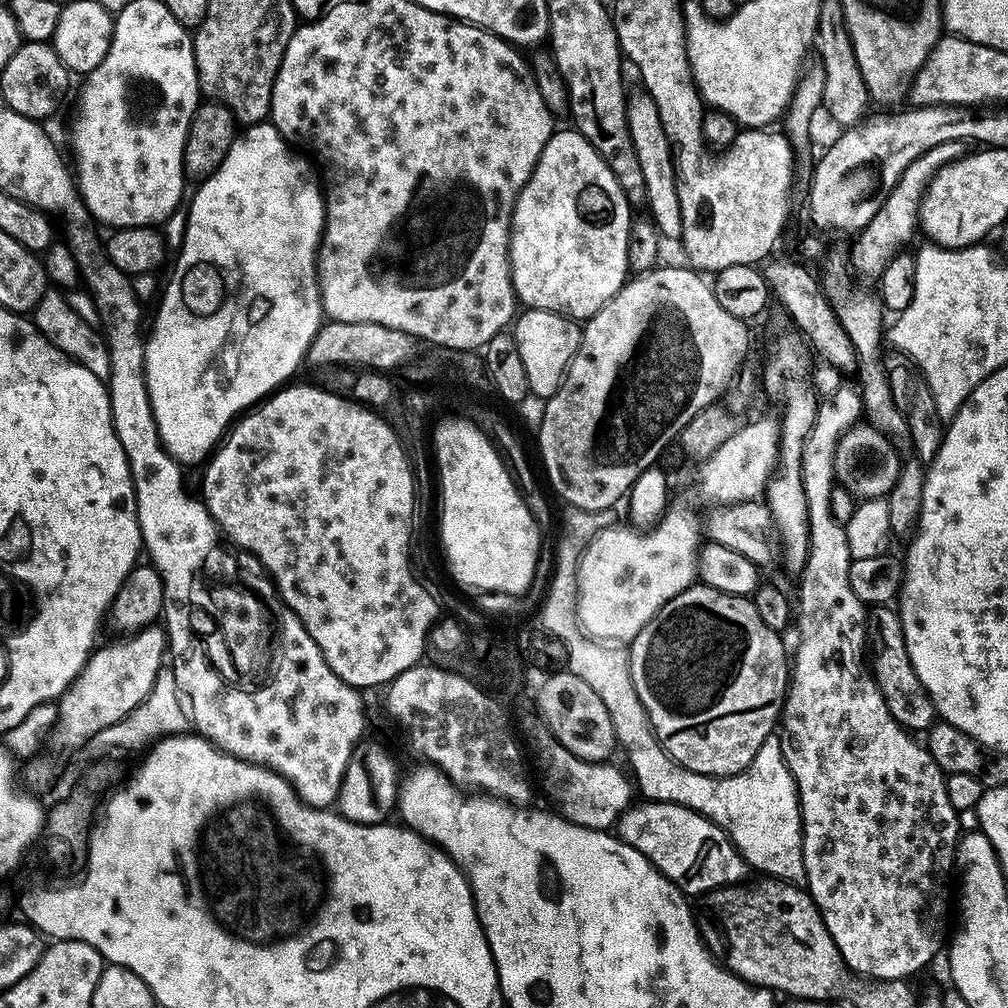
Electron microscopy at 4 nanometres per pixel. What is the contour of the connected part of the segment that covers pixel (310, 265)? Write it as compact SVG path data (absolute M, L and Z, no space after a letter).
M270 122L245 127L233 140L222 166L218 166L215 174L197 187L200 189L197 190L196 197L192 200L192 206L190 205L187 209L188 220L184 230L184 241L178 248L180 257L177 258L176 265L172 268L172 277L169 278L168 285L165 288L163 285L162 295L159 297L160 305L156 308L156 321L152 324L152 333L149 336L147 333L144 344L144 382L148 387L148 398L156 430L168 455L175 458L181 465L196 464L199 460L207 461L210 453L221 443L222 437L241 413L251 409L257 402L263 401L285 382L291 381L293 379L291 376L295 374L300 359L302 361L305 359L309 345L315 340L316 333L322 327L320 285L316 279L316 257L322 243L324 197L313 165L311 163L308 165L299 154L301 155L299 151L290 147L288 141Z

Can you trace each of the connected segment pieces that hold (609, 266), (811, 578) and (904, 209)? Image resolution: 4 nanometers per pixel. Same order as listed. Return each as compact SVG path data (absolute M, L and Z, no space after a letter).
M569 130L569 132L553 131L538 158L536 169L532 172L531 178L525 182L524 189L516 198L516 207L512 209L512 226L508 238L508 266L512 270L512 289L516 292L517 301L525 309L541 308L547 312L559 312L577 322L601 312L605 304L614 299L620 292L630 276L627 248L628 235L634 223L631 211L633 212L633 209L630 207L628 199L625 198L623 190L618 186L614 174L608 169L608 163L594 150L594 146L590 146L590 142L586 142L586 138L575 130Z
M855 387L840 388L828 401L821 403L816 409L816 421L810 430L810 434L804 443L802 450L802 466L800 473L804 479L804 493L806 494L806 506L808 507L808 561L804 567L800 580L800 645L794 653L794 663L790 668L790 683L788 695L782 709L782 747L784 750L784 761L790 770L793 782L796 783L796 795L800 797L800 826L804 838L804 865L806 866L806 878L808 883L806 891L817 907L820 909L821 918L825 922L826 930L837 944L838 950L845 963L852 972L864 978L871 978L879 982L912 978L919 968L927 969L937 951L942 948L944 940L944 923L948 920L948 879L954 873L954 861L956 859L956 845L962 835L960 820L956 817L956 808L948 797L948 784L946 773L934 762L934 758L928 752L923 743L920 744L905 729L900 727L886 710L886 702L876 685L870 671L869 661L866 659L866 611L865 605L851 590L848 571L853 562L851 550L848 548L845 525L836 520L833 515L834 473L832 471L832 459L836 455L836 443L840 437L857 423L861 417L862 405L860 394Z
M965 139L947 140L936 147L925 149L905 168L898 185L893 188L888 199L884 204L881 203L870 223L859 231L856 248L854 244L854 251L849 255L849 264L857 275L862 274L872 280L880 278L889 261L899 253L899 247L910 241L914 230L917 231L920 201L923 200L926 183L935 176L935 170L965 155L969 148L969 141Z

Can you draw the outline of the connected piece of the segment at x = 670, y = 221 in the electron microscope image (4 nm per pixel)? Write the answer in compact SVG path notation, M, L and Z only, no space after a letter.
M641 91L641 96L631 97L630 100L630 127L632 141L638 154L638 162L642 166L642 178L646 178L648 199L646 208L652 211L650 220L655 225L656 231L666 241L679 241L682 237L682 210L676 185L678 177L674 167L671 148L668 145L666 132L662 128L662 120L655 106L654 98L648 91Z

